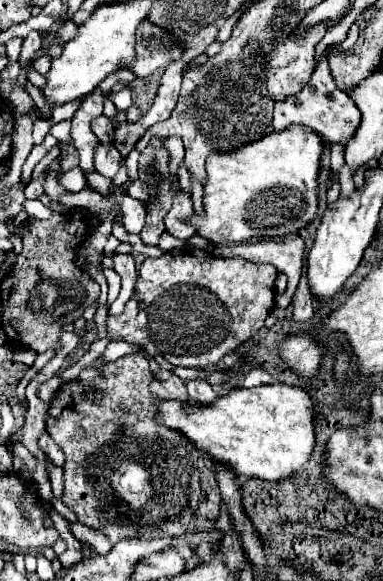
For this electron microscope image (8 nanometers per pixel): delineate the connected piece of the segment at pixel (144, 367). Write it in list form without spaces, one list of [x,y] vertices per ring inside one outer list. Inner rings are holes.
[[[132,353],[132,355],[126,355],[114,363],[104,363],[100,367],[86,367],[76,379],[64,383],[56,397],[50,401],[50,407],[48,407],[48,415],[46,415],[46,431],[48,435],[56,441],[56,445],[64,451],[64,457],[66,457],[66,463],[64,463],[64,493],[62,493],[62,503],[72,509],[78,517],[78,521],[82,525],[88,525],[88,527],[94,527],[94,529],[100,529],[104,535],[108,535],[108,539],[112,543],[116,541],[122,541],[122,539],[160,539],[160,537],[180,537],[186,529],[188,529],[188,523],[190,519],[196,515],[196,509],[198,509],[198,503],[200,503],[200,471],[198,471],[198,459],[200,459],[200,453],[198,449],[180,433],[172,431],[172,429],[164,429],[162,425],[156,425],[154,417],[156,417],[156,403],[162,401],[162,399],[178,399],[182,403],[188,403],[188,393],[184,389],[184,381],[178,377],[178,375],[172,375],[170,379],[166,381],[156,381],[150,373],[150,367],[148,367],[148,359],[140,353]],[[86,391],[92,391],[92,393],[102,393],[102,399],[98,403],[94,403],[94,399],[84,399],[84,393]]]

